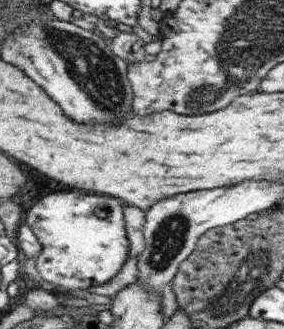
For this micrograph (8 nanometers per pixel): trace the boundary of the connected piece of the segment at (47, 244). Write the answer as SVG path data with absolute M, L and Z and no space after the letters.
M51 194L30 206L25 222L33 229L43 245L42 253L36 258L39 274L54 286L64 286L68 290L79 290L101 286L115 278L130 255L132 242L128 237L124 207L126 203L116 197L83 196L83 194Z

